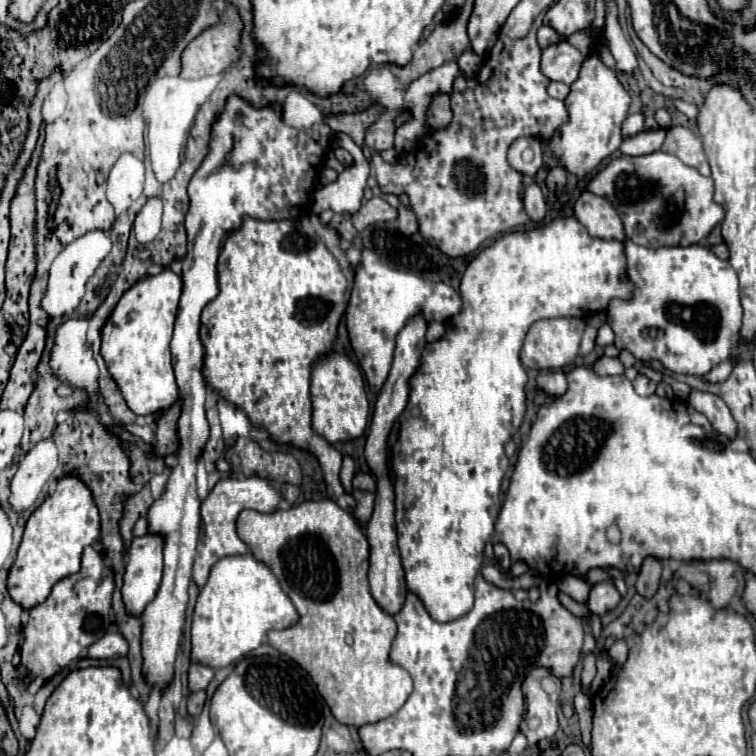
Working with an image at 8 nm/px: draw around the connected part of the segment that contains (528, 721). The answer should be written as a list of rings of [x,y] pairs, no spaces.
[[[538,667],[522,683],[524,693],[524,717],[520,731],[530,743],[538,743],[544,737],[552,737],[558,731],[558,697],[560,679],[556,679],[548,669]]]

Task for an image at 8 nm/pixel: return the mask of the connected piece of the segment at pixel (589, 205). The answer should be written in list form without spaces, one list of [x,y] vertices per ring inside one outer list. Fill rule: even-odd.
[[[584,191],[574,205],[574,213],[576,219],[588,229],[588,233],[592,233],[592,237],[616,241],[626,239],[622,219],[608,199]]]

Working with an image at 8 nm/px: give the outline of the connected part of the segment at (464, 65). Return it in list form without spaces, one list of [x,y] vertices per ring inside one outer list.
[[[472,51],[462,53],[462,57],[458,59],[458,67],[460,67],[464,77],[474,77],[476,71],[472,71],[472,69],[480,69],[480,65],[482,65],[480,57],[476,53],[472,53]]]

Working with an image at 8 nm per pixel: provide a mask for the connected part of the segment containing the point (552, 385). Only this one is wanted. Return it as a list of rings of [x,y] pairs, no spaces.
[[[544,371],[538,375],[538,389],[544,391],[548,397],[560,397],[566,393],[568,383],[562,371]]]

